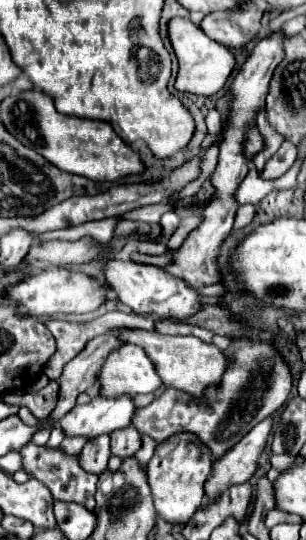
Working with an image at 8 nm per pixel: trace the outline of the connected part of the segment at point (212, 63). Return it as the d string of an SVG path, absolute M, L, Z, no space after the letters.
M178 16L168 22L168 38L172 42L172 48L174 48L178 64L180 64L176 84L174 84L174 88L178 92L188 92L188 94L198 94L198 96L212 96L226 86L226 82L230 78L230 72L234 68L234 56L226 46L208 38L202 32L202 28L192 24L188 18L178 18Z

